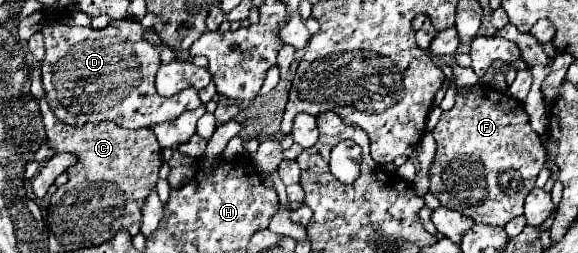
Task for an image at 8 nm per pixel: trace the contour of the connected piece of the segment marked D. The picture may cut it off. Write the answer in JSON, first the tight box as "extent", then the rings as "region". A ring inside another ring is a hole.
{"extent":[40,20,202,128],"region":[[[114,20],[104,30],[48,22],[42,34],[46,56],[40,70],[46,100],[52,112],[66,124],[116,122],[124,128],[152,128],[172,122],[182,112],[202,104],[194,88],[186,88],[172,98],[164,98],[156,92],[154,76],[160,66],[160,50],[144,40],[140,22]]]}

